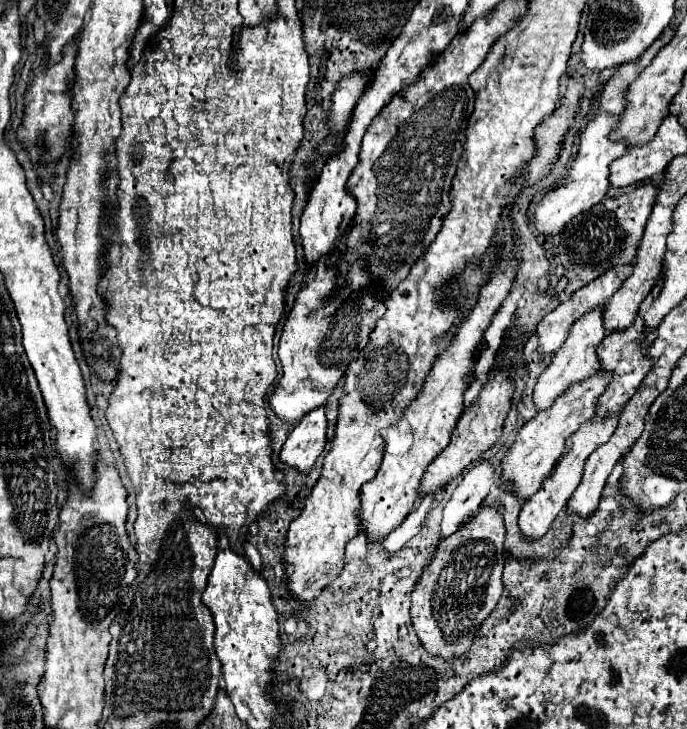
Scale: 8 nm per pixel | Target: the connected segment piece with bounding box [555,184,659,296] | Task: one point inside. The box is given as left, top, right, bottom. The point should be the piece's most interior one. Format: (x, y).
(607, 235)

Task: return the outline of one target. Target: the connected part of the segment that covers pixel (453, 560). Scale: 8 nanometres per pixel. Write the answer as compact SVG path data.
M493 504L491 508L479 508L477 514L469 518L467 524L463 524L453 536L449 536L435 552L431 564L423 570L419 582L415 584L411 592L411 622L413 628L423 644L423 648L439 656L445 662L453 662L457 658L465 658L475 636L479 634L479 626L483 620L489 618L491 610L499 602L499 596L503 592L501 572L503 572L503 540L505 540L505 526L503 516L497 512L499 504Z

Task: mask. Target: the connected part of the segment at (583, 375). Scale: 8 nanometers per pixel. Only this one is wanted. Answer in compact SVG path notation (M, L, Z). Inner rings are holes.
M601 310L597 312L589 312L589 316L583 316L581 320L577 320L577 324L571 326L567 340L563 342L563 346L555 352L551 364L541 372L535 388L533 388L533 402L535 402L535 410L543 412L545 408L551 408L553 402L565 394L569 390L569 386L587 380L591 376L595 376L601 368L601 364L597 364L597 344L601 344L601 340L605 338L605 332L601 328Z

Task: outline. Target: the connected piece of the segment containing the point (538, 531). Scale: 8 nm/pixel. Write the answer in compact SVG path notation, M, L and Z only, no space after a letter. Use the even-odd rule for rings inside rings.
M609 416L609 420L605 420L605 424L597 424L597 420L589 420L585 424L581 424L581 428L567 440L567 448L565 452L561 454L557 466L553 468L553 472L543 480L539 492L535 496L531 496L523 506L521 506L521 512L519 512L519 530L523 534L523 538L527 542L533 542L533 540L539 540L541 536L547 534L547 530L551 528L553 520L559 516L559 512L565 508L569 496L575 492L575 488L579 486L581 482L581 476L583 476L583 466L585 466L585 460L601 446L605 444L611 434L613 434L613 428L617 426L617 418L619 416Z

